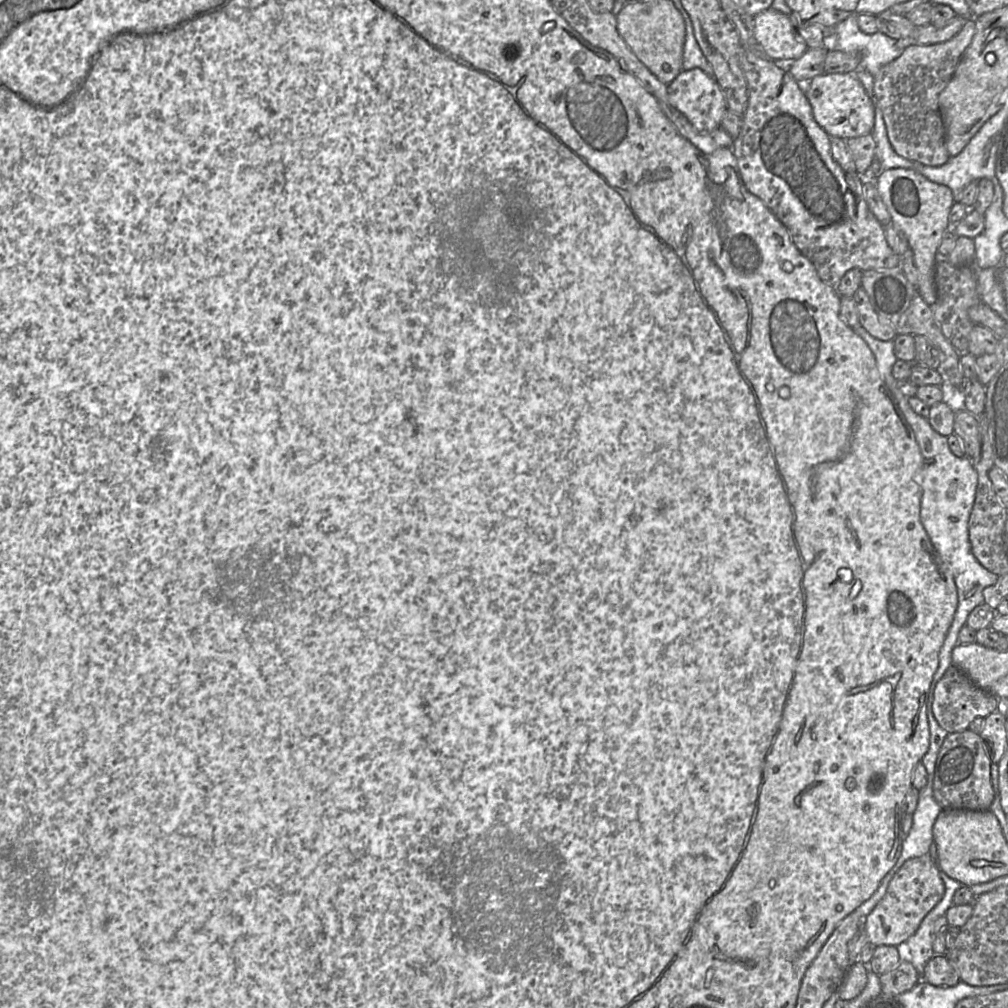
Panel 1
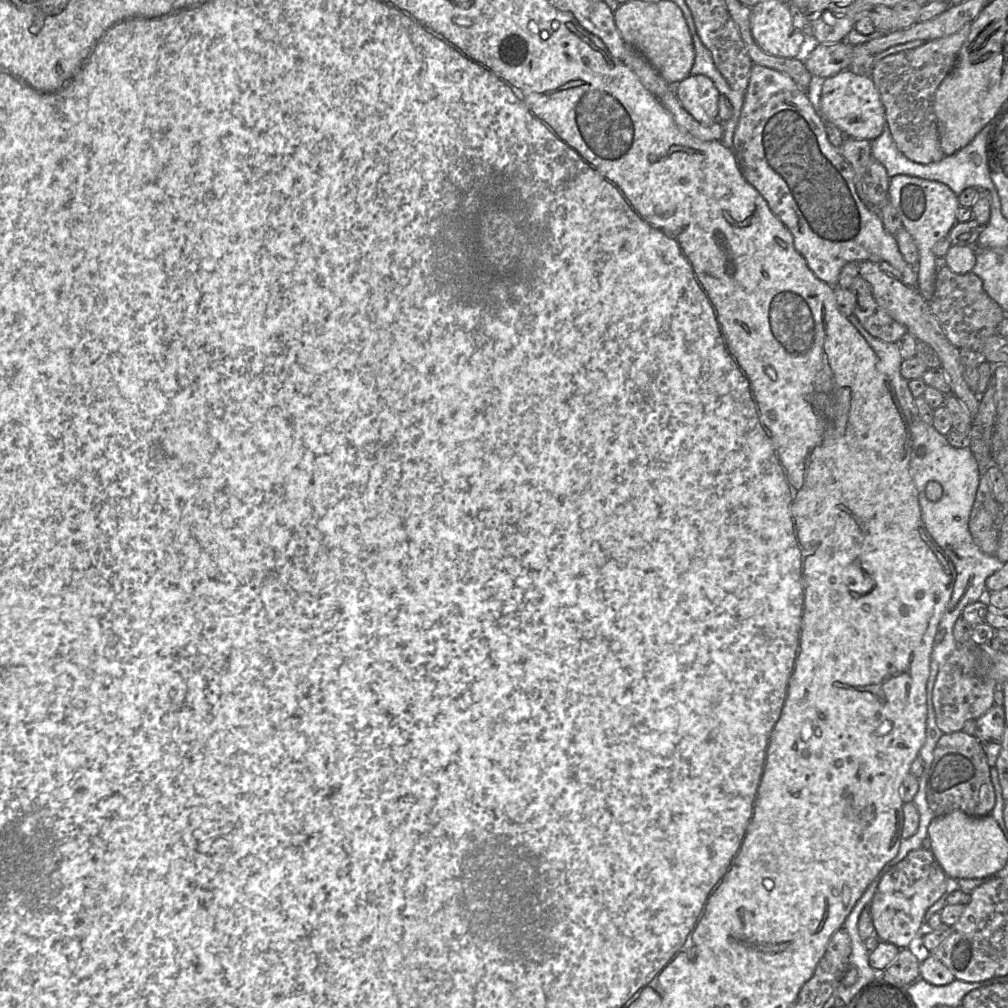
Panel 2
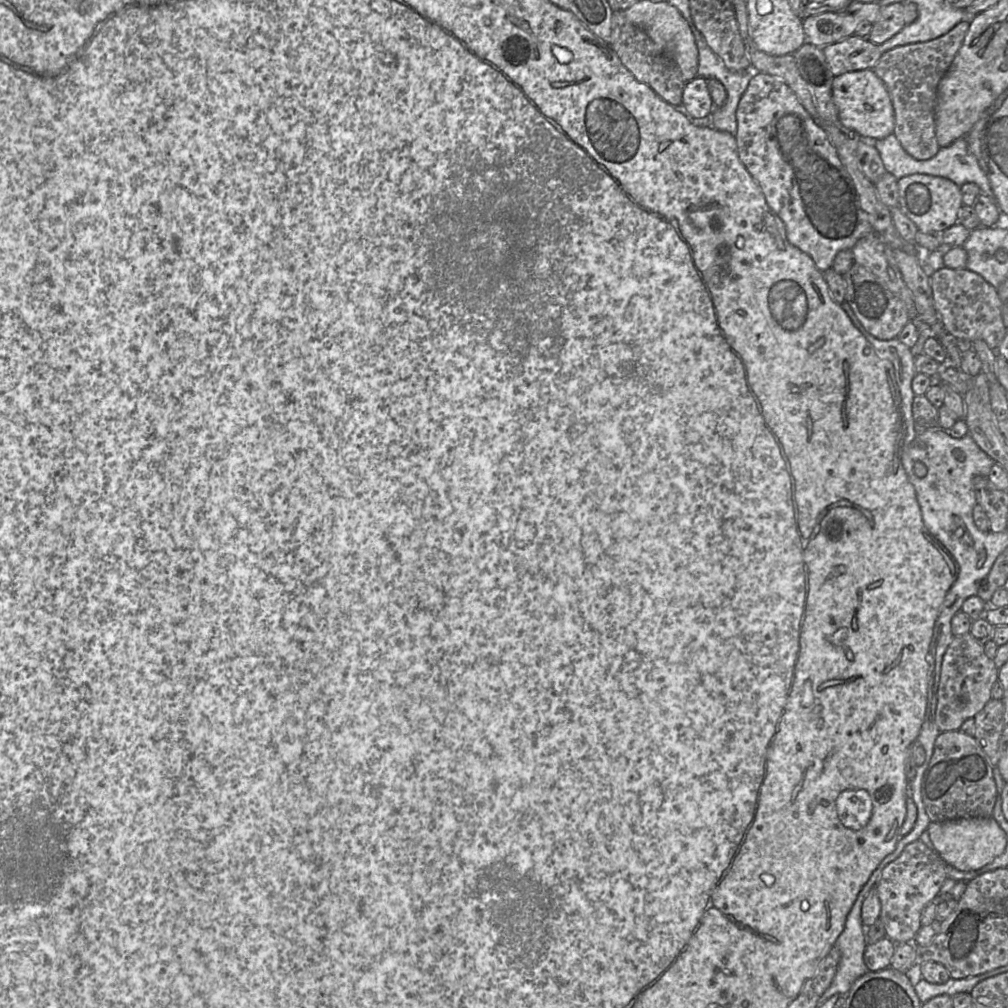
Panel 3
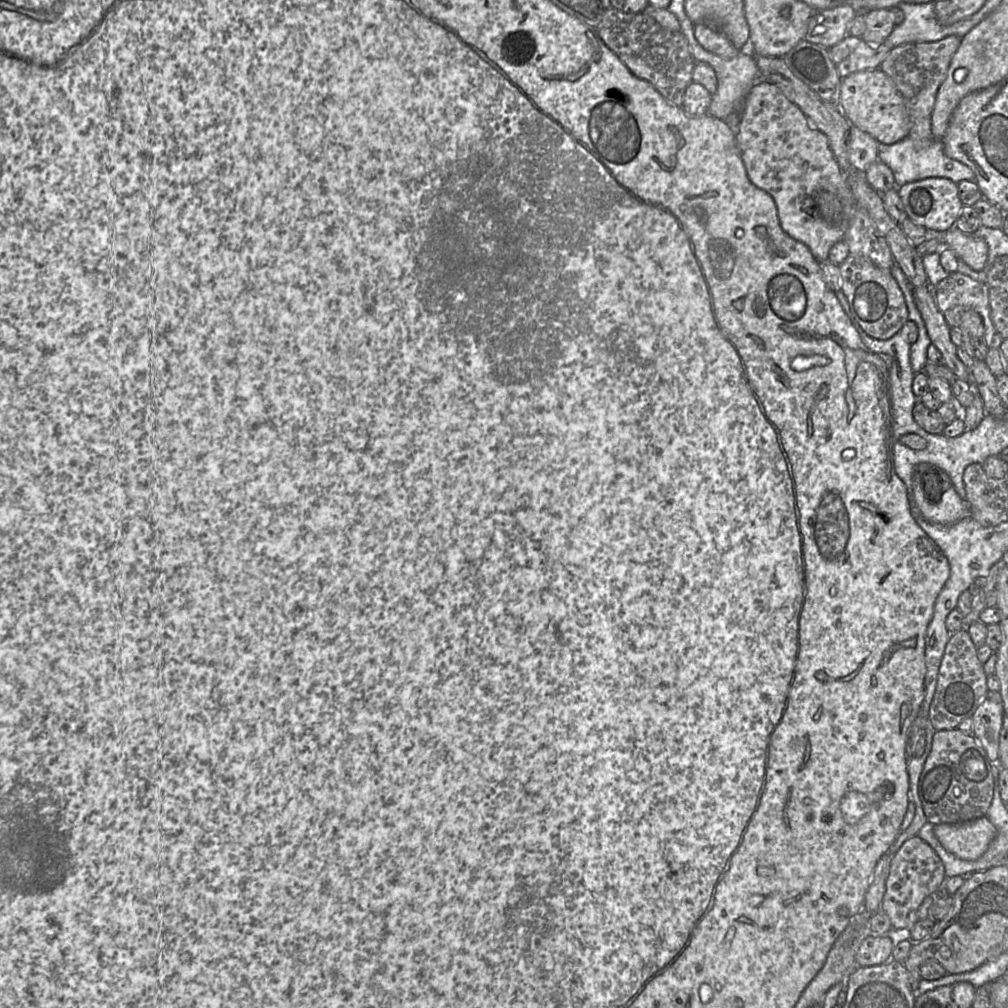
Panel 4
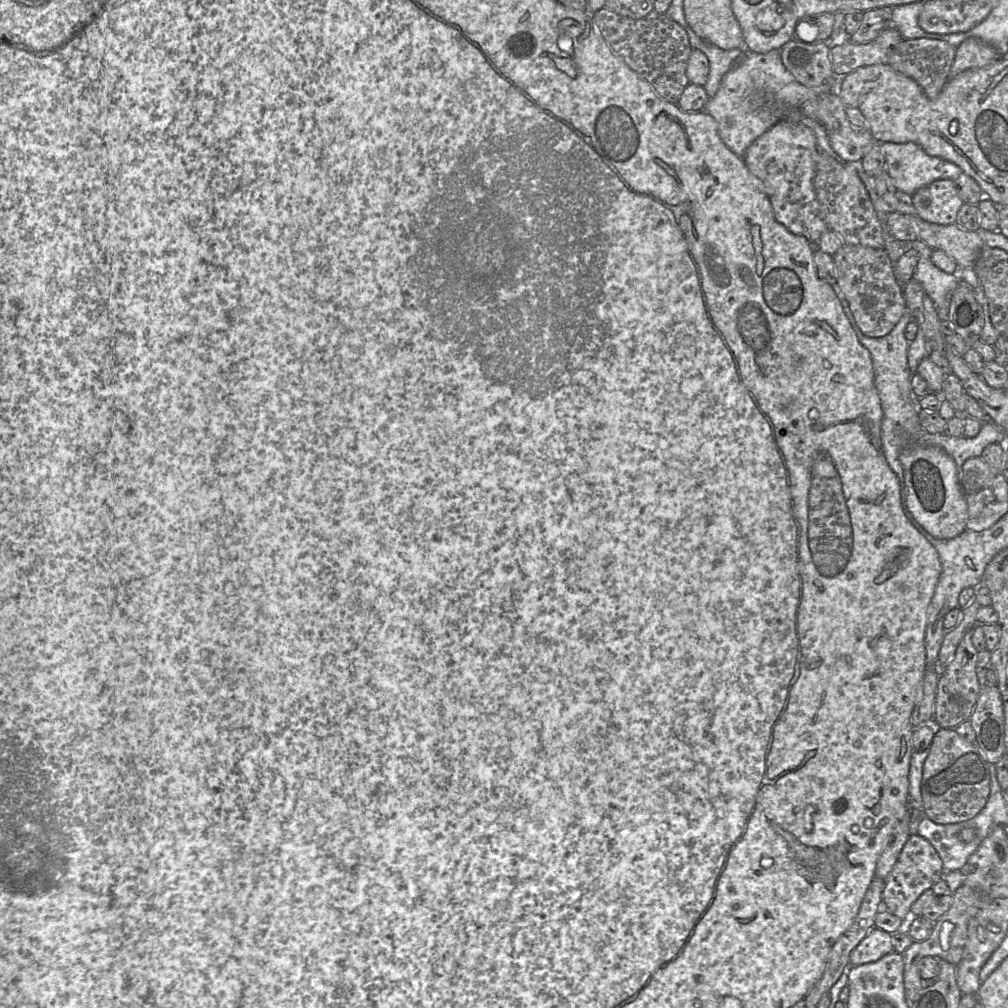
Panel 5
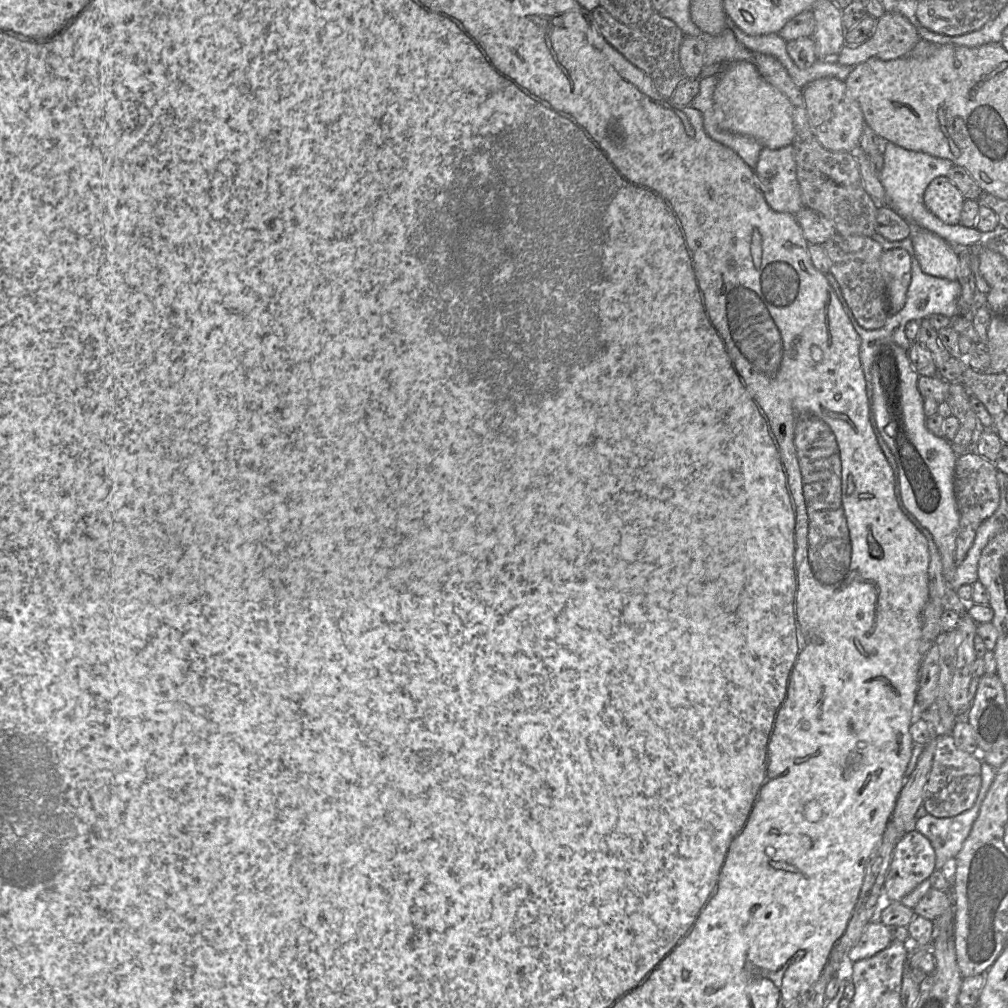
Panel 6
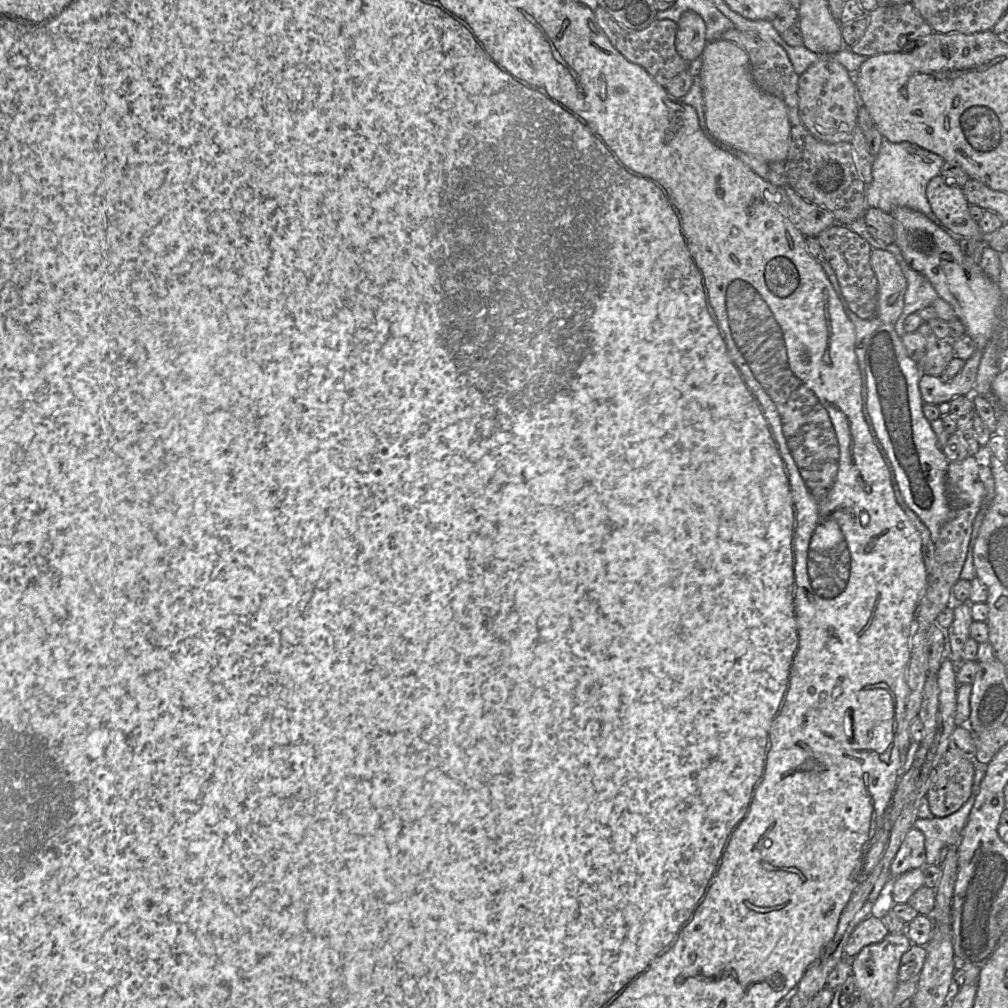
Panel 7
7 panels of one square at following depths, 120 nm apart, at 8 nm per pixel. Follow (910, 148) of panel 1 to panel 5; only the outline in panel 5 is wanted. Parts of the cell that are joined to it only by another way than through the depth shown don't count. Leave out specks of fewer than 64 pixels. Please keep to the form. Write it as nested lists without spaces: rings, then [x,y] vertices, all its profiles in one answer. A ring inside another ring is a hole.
[[[917,38],[903,40],[888,60],[895,71],[913,79],[930,99],[935,99],[950,78],[950,69],[954,61],[955,47],[934,39]]]

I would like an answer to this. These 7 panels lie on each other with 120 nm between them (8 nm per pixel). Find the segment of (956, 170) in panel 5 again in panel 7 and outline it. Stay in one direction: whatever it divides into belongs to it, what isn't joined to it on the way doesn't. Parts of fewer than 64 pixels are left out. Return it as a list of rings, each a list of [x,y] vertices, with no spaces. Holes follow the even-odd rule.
[[[883,139],[878,154],[872,163],[873,179],[866,186],[866,201],[869,208],[879,208],[885,212],[892,212],[896,207],[908,207],[922,212],[933,222],[941,226],[951,236],[959,240],[963,236],[957,235],[945,228],[933,213],[926,195],[926,187],[929,181],[940,175],[945,160],[938,154],[933,153],[911,142],[893,143]]]

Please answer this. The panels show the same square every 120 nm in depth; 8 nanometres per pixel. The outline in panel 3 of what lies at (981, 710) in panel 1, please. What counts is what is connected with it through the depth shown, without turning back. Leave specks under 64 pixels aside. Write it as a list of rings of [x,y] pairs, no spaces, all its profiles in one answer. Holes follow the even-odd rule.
[[[972,634],[955,636],[942,660],[940,682],[937,691],[935,721],[941,732],[959,730],[968,719],[974,718],[992,699],[993,684],[998,681],[993,659],[989,658],[981,644]]]

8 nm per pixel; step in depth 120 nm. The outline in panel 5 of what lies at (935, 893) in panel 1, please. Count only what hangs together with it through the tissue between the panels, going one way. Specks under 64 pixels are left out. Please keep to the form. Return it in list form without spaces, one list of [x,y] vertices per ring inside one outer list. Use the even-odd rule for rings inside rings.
[[[918,834],[910,835],[885,880],[882,894],[883,909],[907,922],[911,917],[912,904],[941,877],[943,877],[942,860],[936,849],[924,837]]]

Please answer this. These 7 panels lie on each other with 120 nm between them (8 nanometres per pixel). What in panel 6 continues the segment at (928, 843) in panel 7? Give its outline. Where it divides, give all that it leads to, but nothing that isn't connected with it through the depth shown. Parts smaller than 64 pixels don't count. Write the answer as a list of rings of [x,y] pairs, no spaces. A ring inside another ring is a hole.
[[[982,761],[981,774],[981,787],[974,805],[970,809],[947,818],[937,818],[926,814],[914,821],[914,830],[923,834],[931,842],[936,855],[935,869],[939,871],[948,859],[955,858],[961,850],[994,780],[995,770],[987,762]]]

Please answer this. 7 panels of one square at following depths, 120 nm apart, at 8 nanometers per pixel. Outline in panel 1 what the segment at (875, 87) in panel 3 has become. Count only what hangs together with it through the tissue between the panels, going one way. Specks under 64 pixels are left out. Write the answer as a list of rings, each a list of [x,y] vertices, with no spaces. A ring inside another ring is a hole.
[[[853,73],[821,74],[808,82],[805,93],[817,124],[830,136],[848,140],[872,133],[875,102]]]

